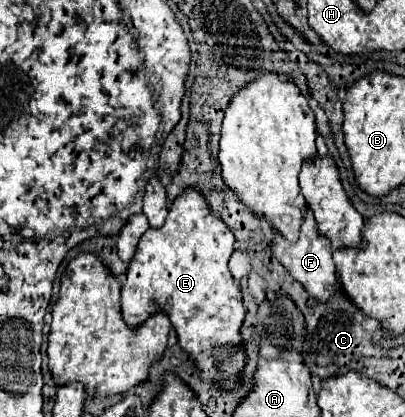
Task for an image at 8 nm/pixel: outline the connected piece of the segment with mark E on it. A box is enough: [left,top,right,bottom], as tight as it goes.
[121,189,247,391]

